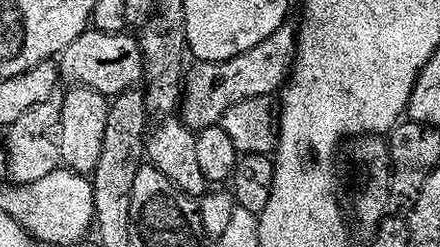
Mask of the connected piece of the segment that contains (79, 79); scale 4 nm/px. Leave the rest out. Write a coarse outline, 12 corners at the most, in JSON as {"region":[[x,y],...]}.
{"region":[[95,29],[59,58],[61,80],[117,97],[144,78],[139,40]]}

